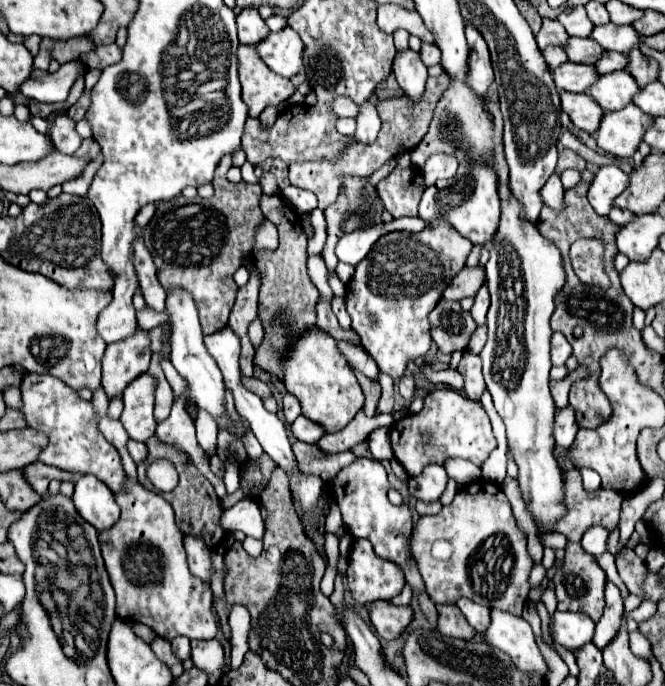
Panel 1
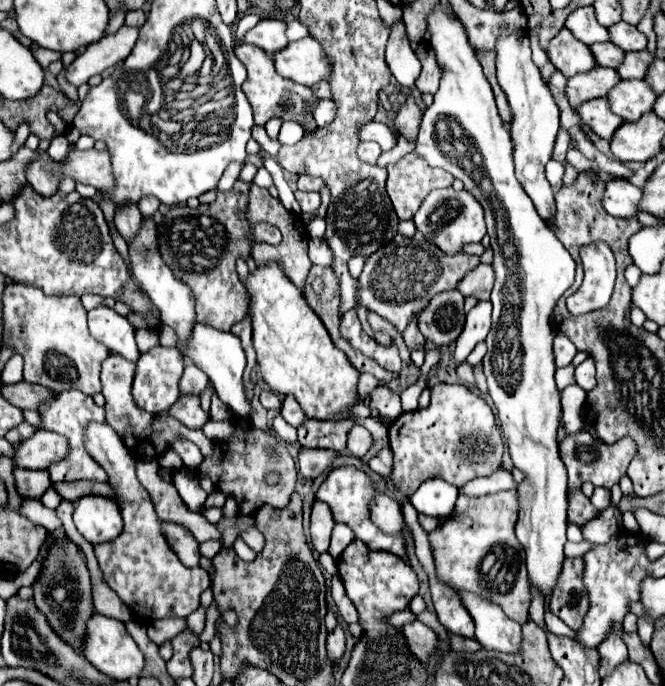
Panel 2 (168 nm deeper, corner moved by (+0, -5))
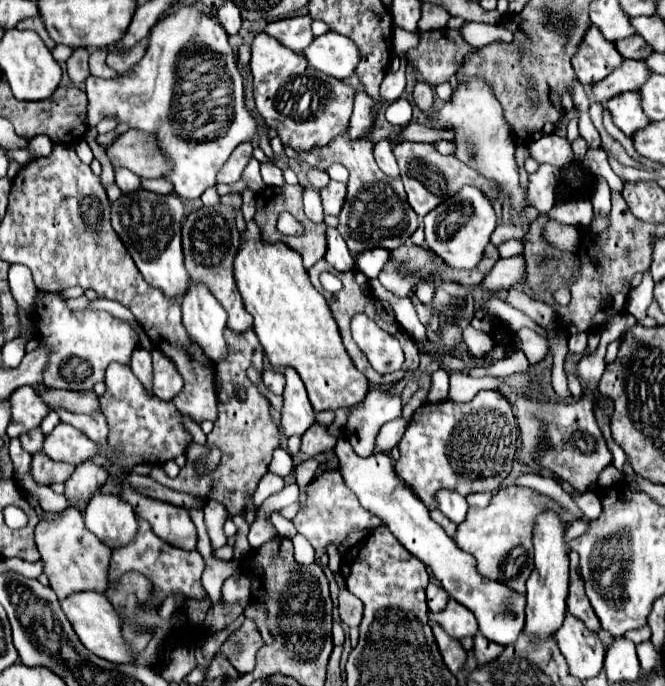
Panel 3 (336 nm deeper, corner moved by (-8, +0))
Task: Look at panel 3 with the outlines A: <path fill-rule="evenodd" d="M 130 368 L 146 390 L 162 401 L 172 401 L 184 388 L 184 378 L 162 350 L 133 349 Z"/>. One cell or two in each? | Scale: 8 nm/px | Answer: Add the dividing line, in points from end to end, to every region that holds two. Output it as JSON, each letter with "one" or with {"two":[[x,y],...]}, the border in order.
{"A":{"two":[[151,352],[151,383],[149,385],[151,390]]}}

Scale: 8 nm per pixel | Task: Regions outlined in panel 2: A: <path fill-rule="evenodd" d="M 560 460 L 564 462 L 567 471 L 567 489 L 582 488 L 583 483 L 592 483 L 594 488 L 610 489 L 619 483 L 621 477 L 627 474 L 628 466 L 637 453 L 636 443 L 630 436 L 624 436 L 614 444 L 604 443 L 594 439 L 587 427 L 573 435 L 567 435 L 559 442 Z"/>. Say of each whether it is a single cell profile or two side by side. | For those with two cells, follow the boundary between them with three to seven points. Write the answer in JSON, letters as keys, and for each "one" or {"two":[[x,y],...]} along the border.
{"A":"one"}

